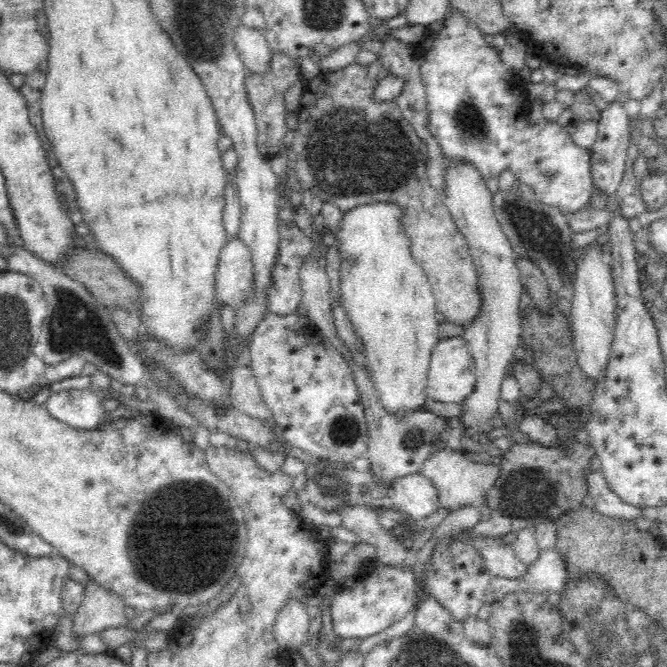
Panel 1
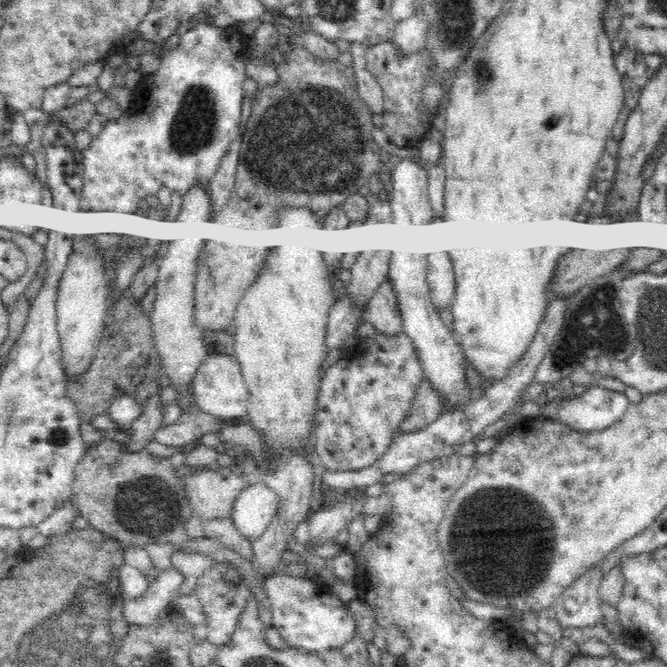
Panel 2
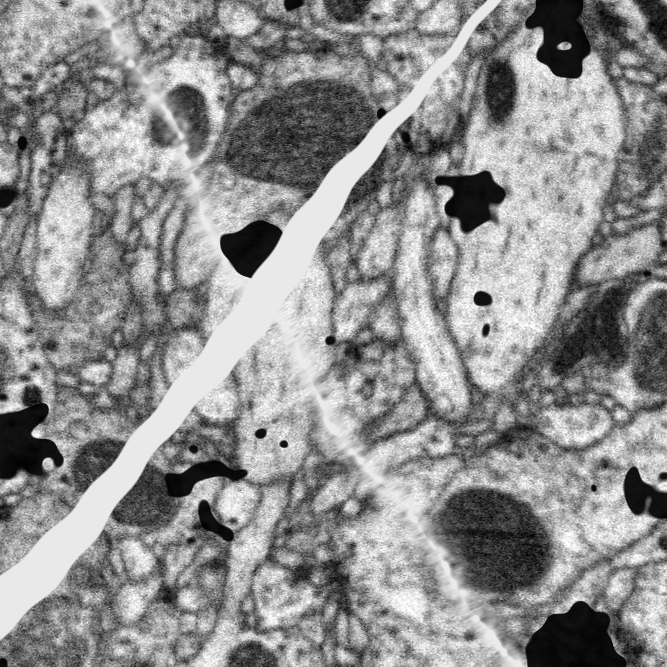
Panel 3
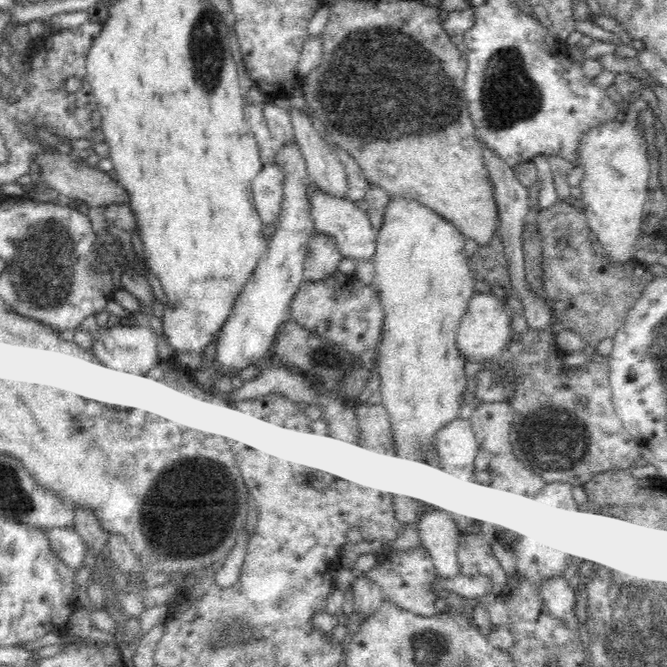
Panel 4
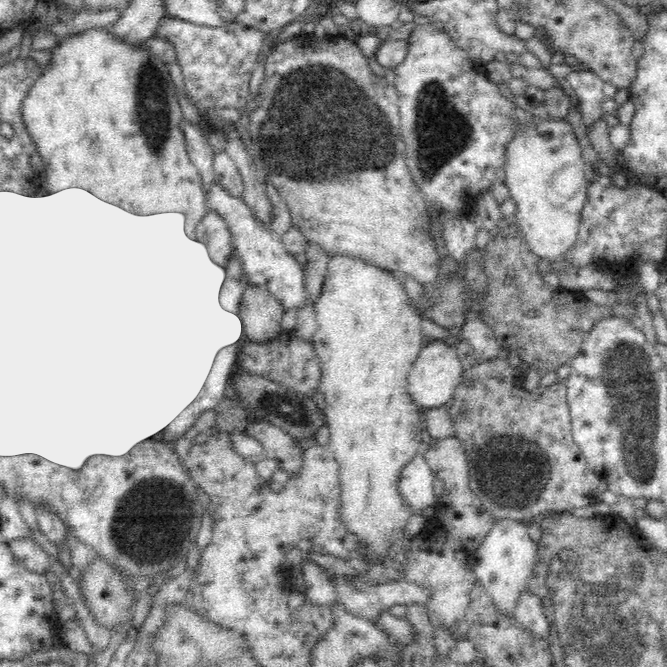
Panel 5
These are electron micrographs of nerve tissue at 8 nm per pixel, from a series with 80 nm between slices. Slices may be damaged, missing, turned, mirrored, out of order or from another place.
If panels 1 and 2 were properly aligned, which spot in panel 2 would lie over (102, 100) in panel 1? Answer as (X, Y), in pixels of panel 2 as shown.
(562, 86)

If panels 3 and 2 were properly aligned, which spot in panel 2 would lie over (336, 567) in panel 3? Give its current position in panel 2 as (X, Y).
(357, 584)

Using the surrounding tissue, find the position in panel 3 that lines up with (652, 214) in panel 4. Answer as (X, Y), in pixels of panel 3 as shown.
(28, 241)

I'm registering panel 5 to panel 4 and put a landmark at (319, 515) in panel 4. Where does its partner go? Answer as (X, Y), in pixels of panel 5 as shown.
(275, 524)

